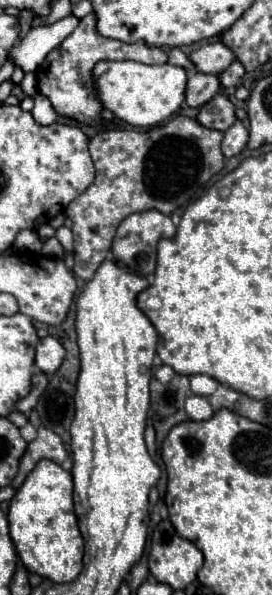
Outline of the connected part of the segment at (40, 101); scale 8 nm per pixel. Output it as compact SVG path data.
M37 93L37 95L33 97L33 101L35 101L35 107L33 107L33 111L31 111L33 119L35 119L39 125L51 125L51 123L55 123L57 113L53 111L49 99Z

